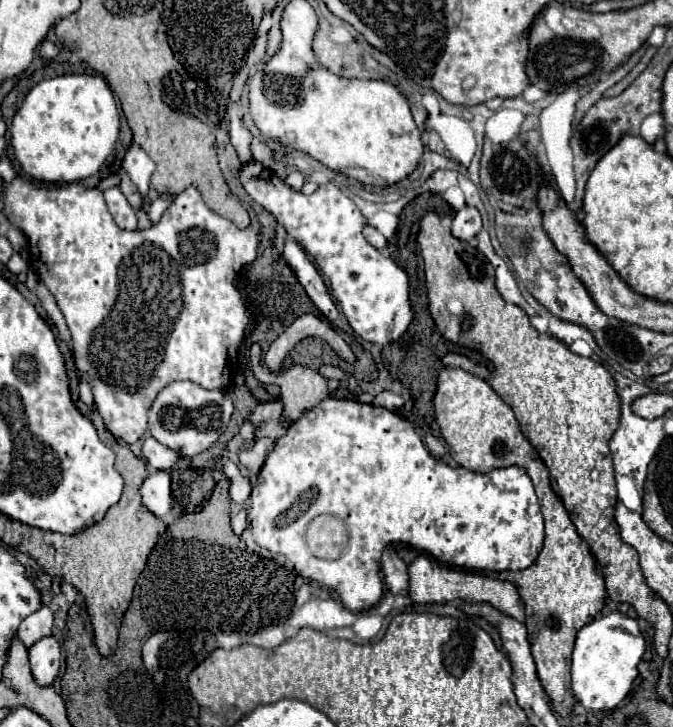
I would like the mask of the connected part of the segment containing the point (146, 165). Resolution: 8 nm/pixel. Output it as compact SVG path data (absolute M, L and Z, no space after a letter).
M131 145L125 159L123 159L123 169L131 177L139 192L146 197L149 191L151 172L154 172L156 165L151 161L151 157L139 147Z

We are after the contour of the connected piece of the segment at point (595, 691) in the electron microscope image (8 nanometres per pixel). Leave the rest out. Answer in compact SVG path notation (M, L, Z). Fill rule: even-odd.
M617 611L595 617L579 633L573 649L571 663L571 687L575 699L587 711L611 711L631 691L637 679L637 663L645 653L645 639L635 619L629 619Z

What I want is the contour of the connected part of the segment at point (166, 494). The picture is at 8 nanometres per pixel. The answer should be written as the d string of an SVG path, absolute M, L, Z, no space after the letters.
M167 471L151 473L141 485L143 505L157 517L165 517L173 509L171 501L171 479Z

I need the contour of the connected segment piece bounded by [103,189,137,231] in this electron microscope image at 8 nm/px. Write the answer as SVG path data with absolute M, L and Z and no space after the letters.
M107 189L103 195L105 195L107 207L109 207L111 215L115 217L117 225L119 225L121 229L135 231L135 229L137 229L137 217L135 217L133 207L127 203L127 199L125 199L119 191L113 191L113 189Z

